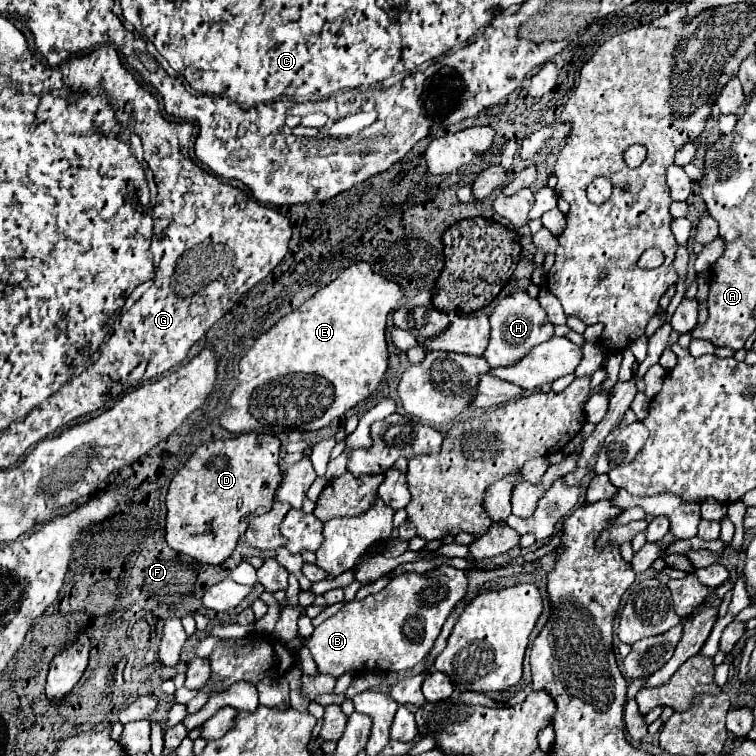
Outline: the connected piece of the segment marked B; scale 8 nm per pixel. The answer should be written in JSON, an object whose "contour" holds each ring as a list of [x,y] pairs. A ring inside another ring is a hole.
{"contour":[[[440,564],[438,568],[424,574],[408,572],[408,574],[394,576],[384,590],[380,590],[378,594],[366,596],[364,600],[354,600],[344,604],[340,612],[324,620],[314,630],[312,638],[308,640],[308,648],[318,666],[318,672],[340,678],[342,674],[366,672],[368,668],[382,670],[382,672],[400,672],[416,666],[416,662],[420,662],[430,652],[448,614],[466,596],[466,590],[468,590],[466,572],[456,570],[450,564]]]}

